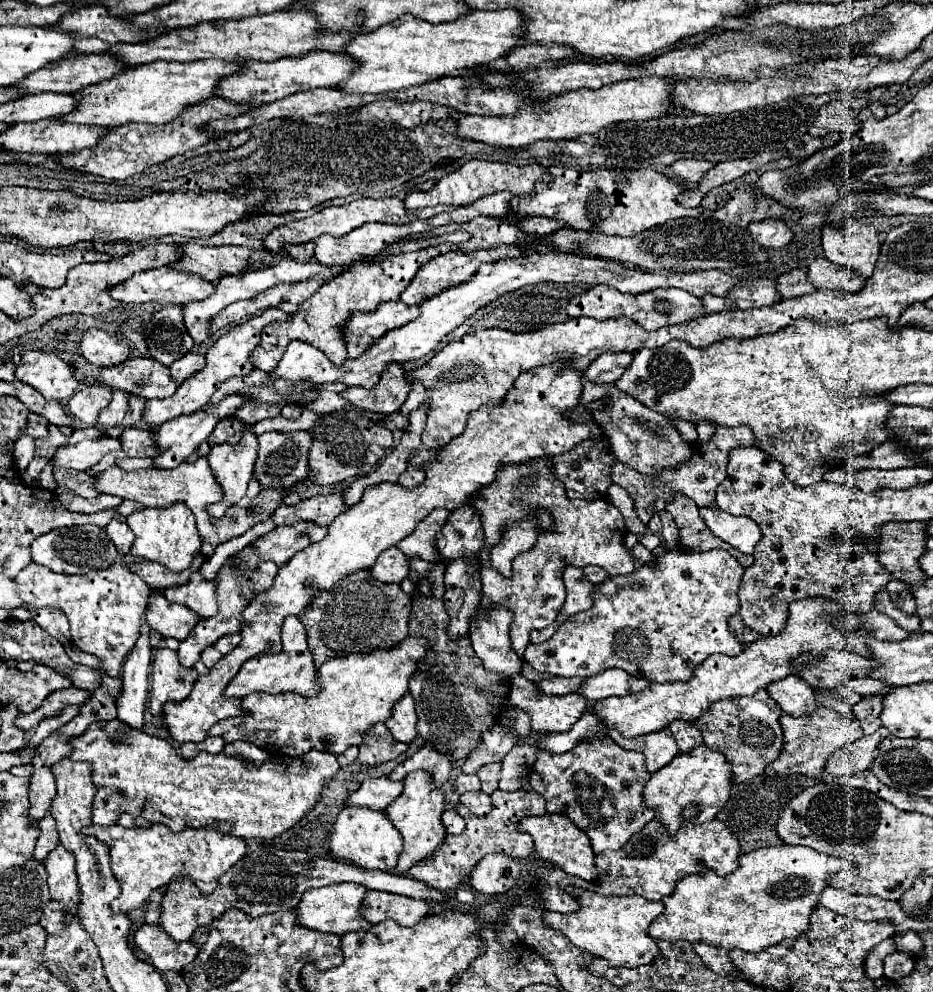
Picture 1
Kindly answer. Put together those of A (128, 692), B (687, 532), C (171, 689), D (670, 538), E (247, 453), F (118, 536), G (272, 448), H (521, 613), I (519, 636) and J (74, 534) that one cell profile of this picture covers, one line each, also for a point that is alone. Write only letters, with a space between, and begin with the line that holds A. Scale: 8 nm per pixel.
A
B
C
D
E
F
G
H I
J

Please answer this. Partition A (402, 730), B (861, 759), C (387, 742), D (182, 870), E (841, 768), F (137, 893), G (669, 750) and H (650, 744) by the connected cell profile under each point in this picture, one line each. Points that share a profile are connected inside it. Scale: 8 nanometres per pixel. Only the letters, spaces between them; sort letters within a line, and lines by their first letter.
A
B E
C
D F
G H

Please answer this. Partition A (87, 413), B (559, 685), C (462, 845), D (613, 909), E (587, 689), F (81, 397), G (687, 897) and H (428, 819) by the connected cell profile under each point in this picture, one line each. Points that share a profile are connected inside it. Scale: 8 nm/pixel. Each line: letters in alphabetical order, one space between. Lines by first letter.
A F
B
C
D
E
G
H

